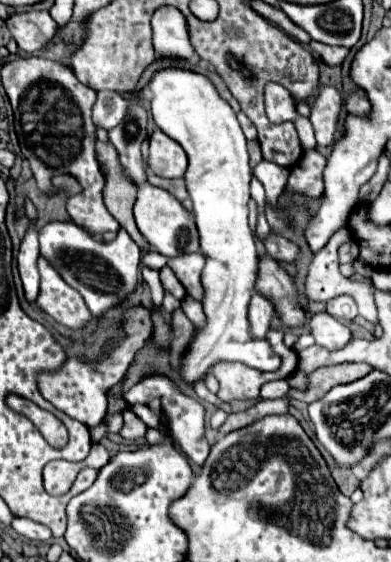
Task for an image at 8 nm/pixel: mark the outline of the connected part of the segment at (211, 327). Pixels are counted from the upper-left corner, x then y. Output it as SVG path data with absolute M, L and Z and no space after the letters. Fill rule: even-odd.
M163 69L157 71L149 83L153 91L151 115L155 125L175 139L189 157L185 183L193 201L193 215L199 229L201 253L205 255L205 267L201 275L203 285L203 311L205 323L195 327L193 339L189 341L179 375L185 383L195 385L219 361L239 361L259 371L277 371L281 359L271 351L265 339L255 339L247 323L249 299L255 291L255 267L257 247L255 233L247 223L247 203L251 167L247 139L237 123L235 111L219 97L215 85L193 71L185 69Z

